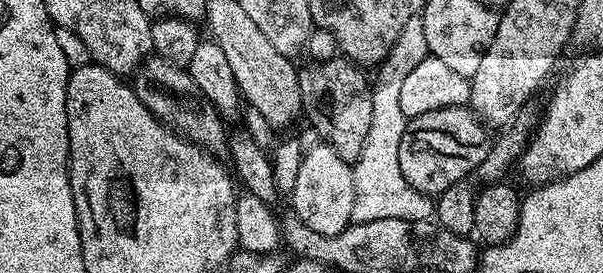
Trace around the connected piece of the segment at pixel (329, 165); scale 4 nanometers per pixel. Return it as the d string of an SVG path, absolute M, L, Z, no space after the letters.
M327 144L312 146L303 151L298 176L290 183L291 209L314 232L337 234L352 222L354 212L354 176L352 166Z

